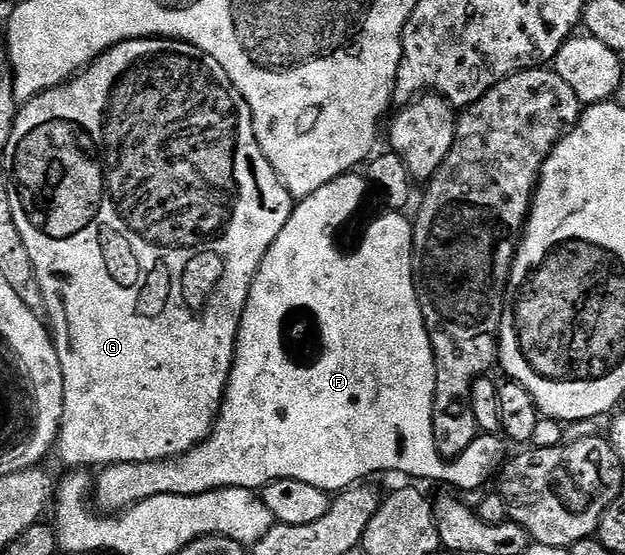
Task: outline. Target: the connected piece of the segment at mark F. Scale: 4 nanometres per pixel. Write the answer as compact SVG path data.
M347 173L336 177L328 185L324 185L320 189L316 189L316 193L312 193L308 198L301 200L295 206L294 211L288 217L288 221L284 225L284 229L280 229L280 237L276 237L276 241L272 241L272 245L268 249L268 253L264 257L264 261L260 265L260 269L256 273L256 277L252 281L252 289L248 293L248 301L244 305L244 313L240 321L240 329L238 330L238 340L236 341L236 349L234 350L234 368L230 371L230 380L226 386L226 392L222 398L222 407L218 410L218 419L214 423L214 427L210 431L210 436L202 443L198 443L191 451L186 451L183 455L177 455L174 459L161 459L160 461L152 461L151 463L112 463L109 467L101 468L97 472L96 478L93 480L92 499L98 502L97 510L102 513L121 513L129 507L134 507L140 501L148 501L152 497L160 497L161 495L199 495L200 493L208 493L209 491L220 491L223 489L237 489L240 487L248 487L251 489L261 489L267 487L272 481L277 479L291 479L292 481L304 481L308 485L316 485L316 489L327 493L337 493L344 491L348 487L355 486L363 481L369 480L370 475L378 475L381 471L399 471L402 475L411 475L414 479L431 479L434 483L447 483L450 487L455 487L458 491L478 491L481 492L486 482L490 478L495 478L496 472L507 462L506 447L508 443L505 438L496 435L479 434L476 441L472 441L472 445L468 445L468 449L464 449L464 453L460 453L460 457L455 459L446 459L440 449L436 449L436 437L432 433L432 413L434 412L434 390L436 389L436 365L434 364L434 354L432 353L432 345L428 337L428 329L424 325L424 317L420 309L420 301L418 294L414 288L414 224L407 216L402 213L385 213L366 232L362 235L362 244L355 249L351 255L342 255L342 251L338 248L338 243L334 238L338 235L338 230L353 217L358 211L358 206L362 203L362 198L366 195L366 187L368 191L368 183L365 178L362 179L358 173Z

